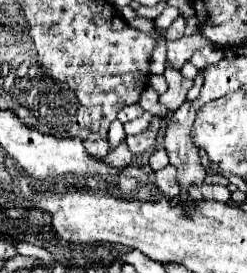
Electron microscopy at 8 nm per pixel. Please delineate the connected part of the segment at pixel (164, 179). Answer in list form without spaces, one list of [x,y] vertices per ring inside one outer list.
[[[166,165],[164,169],[156,171],[156,185],[160,187],[160,191],[162,191],[168,199],[178,197],[180,189],[178,189],[178,183],[176,183],[176,167]]]

